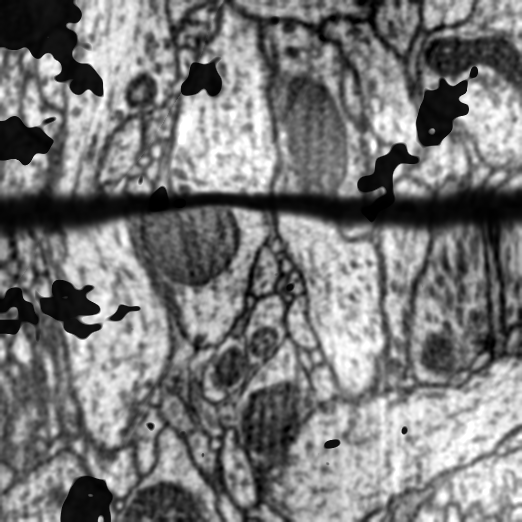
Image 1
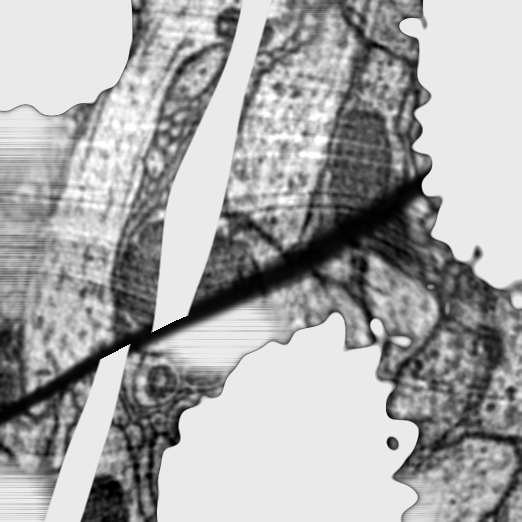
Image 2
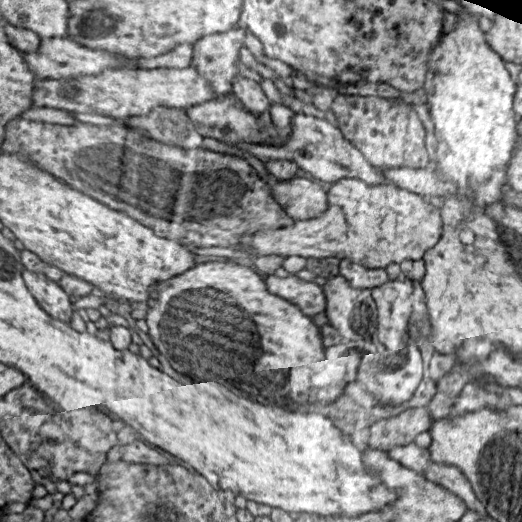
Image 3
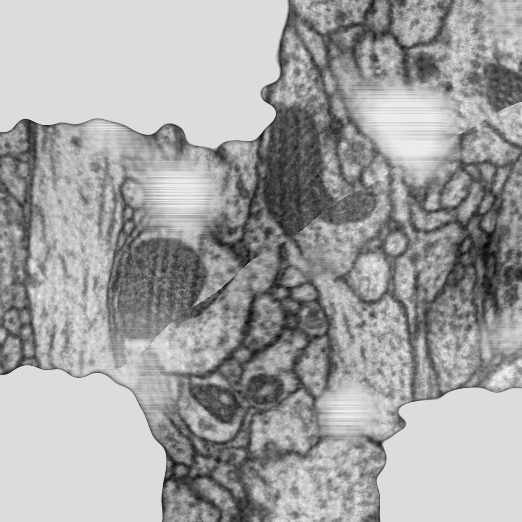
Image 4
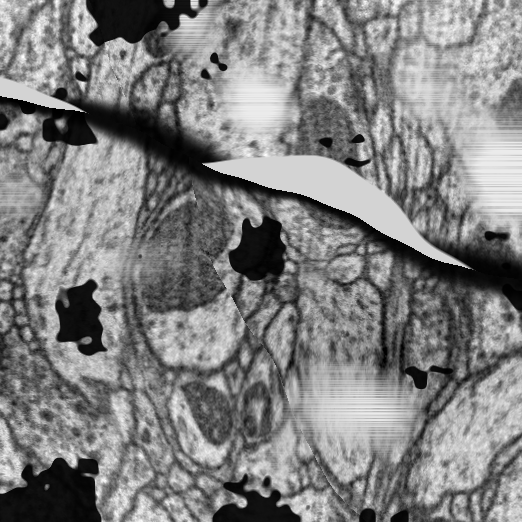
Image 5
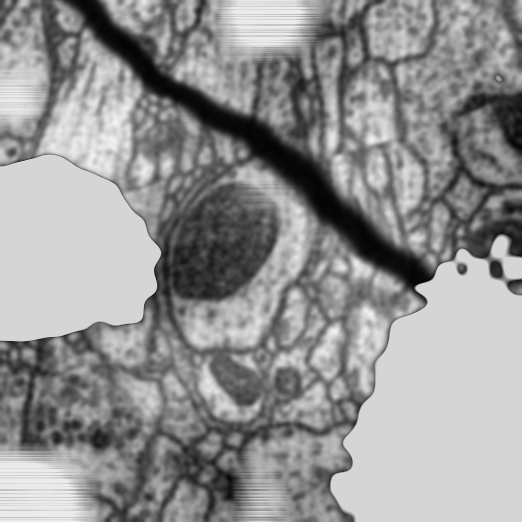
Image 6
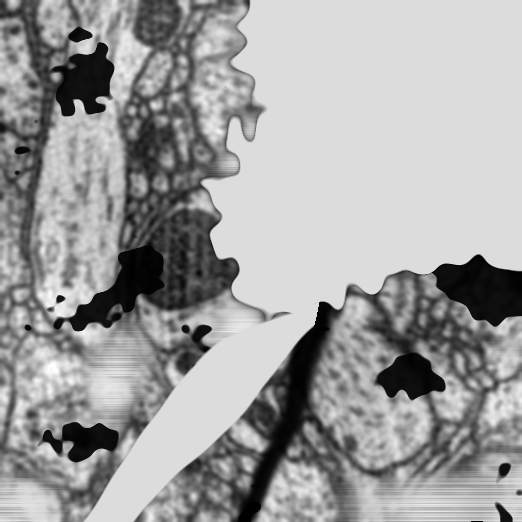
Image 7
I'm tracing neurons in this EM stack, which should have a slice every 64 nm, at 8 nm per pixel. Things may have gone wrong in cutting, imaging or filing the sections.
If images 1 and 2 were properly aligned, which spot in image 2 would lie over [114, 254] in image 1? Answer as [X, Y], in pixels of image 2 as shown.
[92, 286]

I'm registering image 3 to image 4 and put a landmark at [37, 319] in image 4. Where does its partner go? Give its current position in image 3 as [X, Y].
[247, 492]

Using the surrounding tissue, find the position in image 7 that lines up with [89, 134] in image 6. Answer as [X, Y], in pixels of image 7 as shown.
[89, 139]

